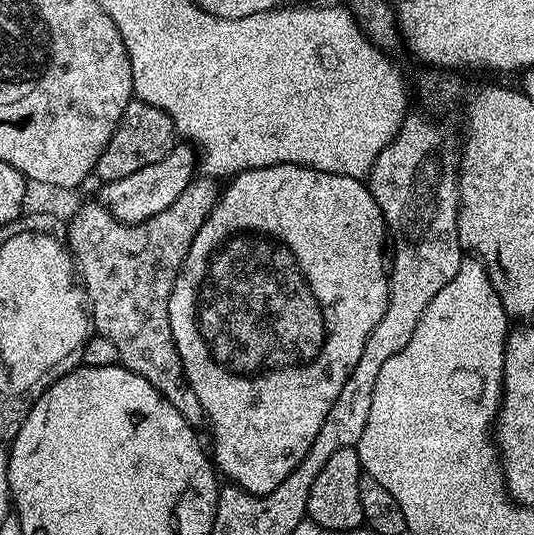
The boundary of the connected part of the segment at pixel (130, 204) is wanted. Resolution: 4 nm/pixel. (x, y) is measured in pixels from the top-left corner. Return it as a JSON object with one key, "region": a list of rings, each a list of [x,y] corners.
{"region":[[[174,145],[173,151],[167,156],[163,156],[163,160],[159,160],[155,164],[147,164],[147,168],[139,168],[139,172],[133,173],[132,176],[123,176],[123,180],[104,183],[100,187],[102,190],[99,201],[120,222],[130,224],[142,222],[163,212],[163,208],[171,208],[171,204],[175,204],[175,200],[179,200],[181,193],[193,181],[198,166],[199,158],[192,145]]]}

